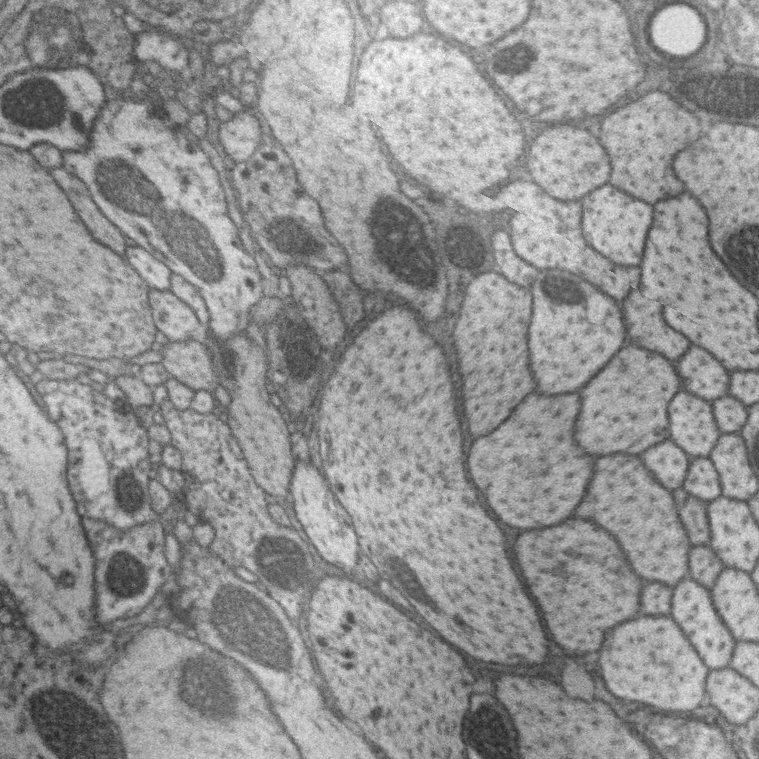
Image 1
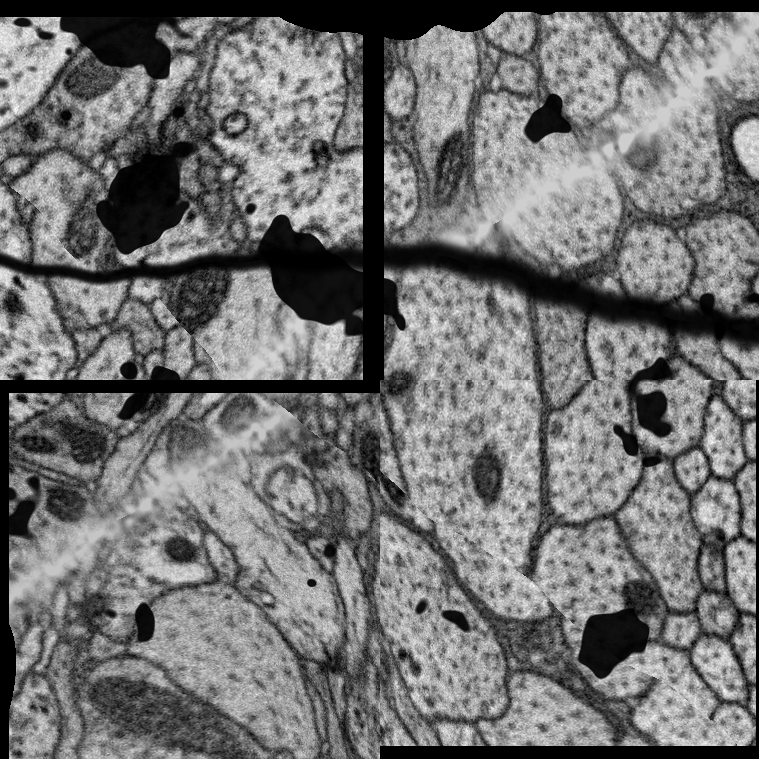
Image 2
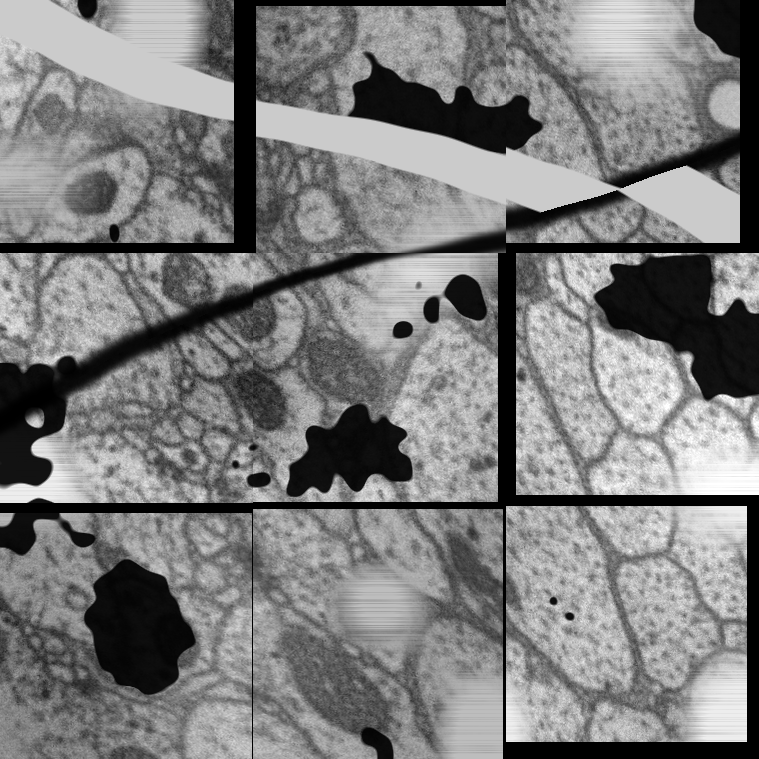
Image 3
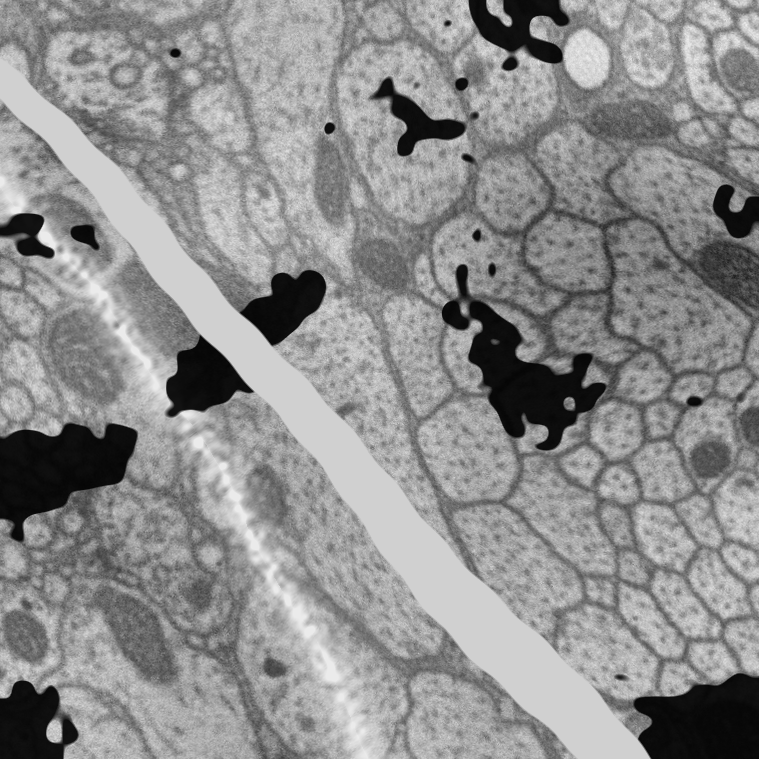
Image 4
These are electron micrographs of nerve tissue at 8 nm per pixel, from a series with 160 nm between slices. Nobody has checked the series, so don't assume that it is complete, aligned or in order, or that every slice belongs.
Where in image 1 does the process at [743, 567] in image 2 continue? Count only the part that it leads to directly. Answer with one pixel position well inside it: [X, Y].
[733, 535]

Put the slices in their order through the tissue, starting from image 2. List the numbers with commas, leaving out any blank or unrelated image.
2, 4, 3, 1

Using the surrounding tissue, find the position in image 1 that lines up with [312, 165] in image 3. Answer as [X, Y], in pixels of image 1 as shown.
[252, 82]

